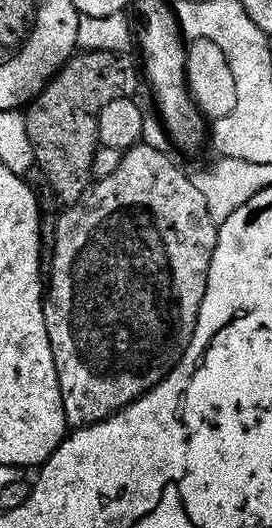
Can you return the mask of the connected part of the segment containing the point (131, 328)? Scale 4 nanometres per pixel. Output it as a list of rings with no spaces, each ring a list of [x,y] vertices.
[[[145,143],[136,144],[129,151],[122,153],[117,170],[113,170],[109,178],[92,183],[82,200],[64,211],[67,213],[60,218],[59,225],[55,228],[55,257],[51,260],[51,272],[49,268],[49,287],[45,292],[43,309],[45,326],[49,330],[49,342],[59,375],[65,418],[72,429],[88,428],[105,422],[109,417],[117,415],[121,409],[128,408],[133,402],[140,400],[178,366],[193,338],[193,330],[201,314],[201,302],[205,298],[209,266],[217,246],[219,229],[209,214],[205,194],[197,190],[194,179],[190,175],[186,176],[169,157],[167,152],[155,150]]]

